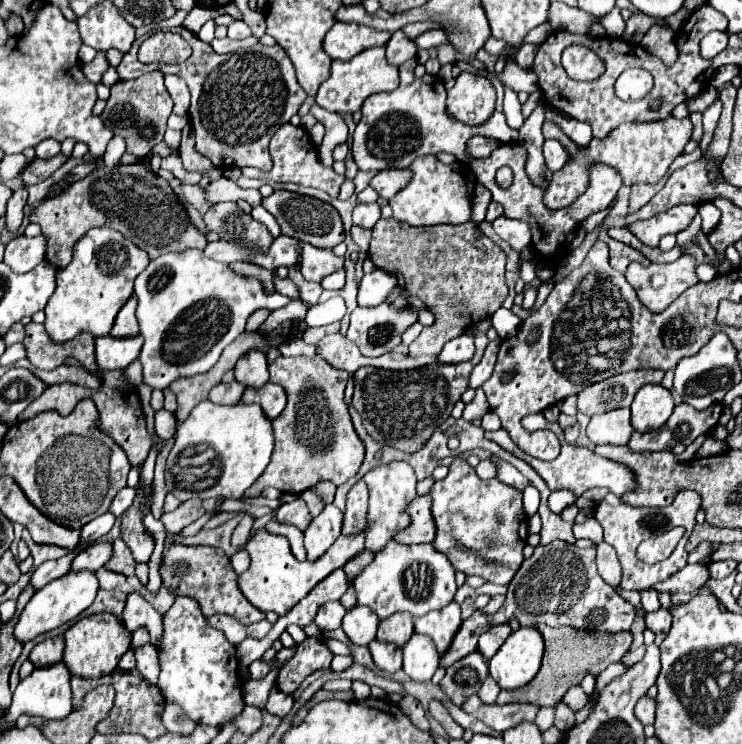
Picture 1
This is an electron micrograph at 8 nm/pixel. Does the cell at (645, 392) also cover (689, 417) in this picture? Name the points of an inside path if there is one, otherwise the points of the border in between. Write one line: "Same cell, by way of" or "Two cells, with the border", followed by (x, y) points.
Two cells, with the border (635, 431), (644, 433), (662, 428), (672, 415), (675, 406)

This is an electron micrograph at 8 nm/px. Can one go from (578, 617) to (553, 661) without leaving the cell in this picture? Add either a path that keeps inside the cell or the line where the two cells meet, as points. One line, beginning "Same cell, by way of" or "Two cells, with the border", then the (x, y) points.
Two cells, with the border (537, 627), (540, 624), (547, 624), (551, 627), (571, 626), (572, 628), (577, 628), (585, 631), (600, 631), (611, 633), (630, 631)

